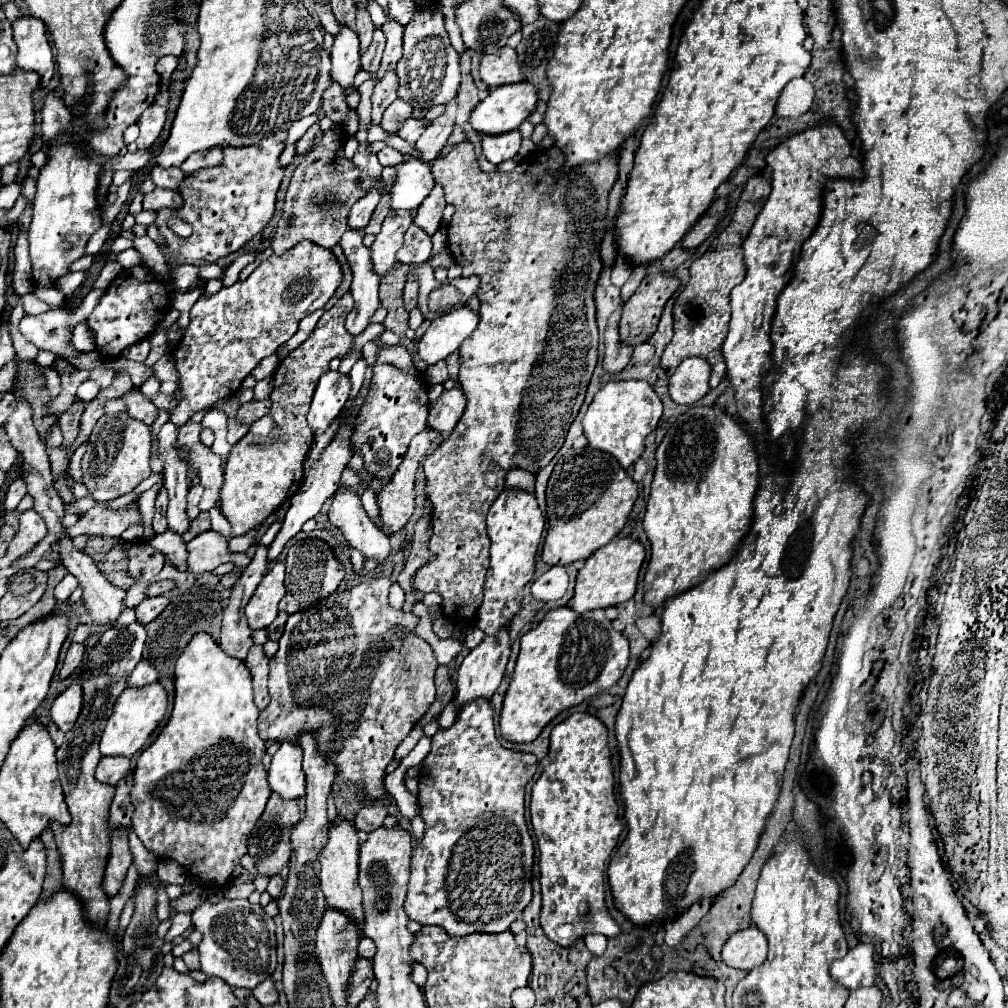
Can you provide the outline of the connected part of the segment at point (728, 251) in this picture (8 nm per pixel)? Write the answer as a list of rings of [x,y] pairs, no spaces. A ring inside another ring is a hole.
[[[757,174],[749,178],[739,202],[737,210],[729,222],[729,226],[713,240],[711,248],[691,264],[691,280],[685,290],[679,294],[673,306],[673,320],[675,320],[675,334],[673,340],[667,344],[661,356],[661,368],[673,370],[685,358],[699,356],[711,364],[711,388],[717,388],[719,382],[727,376],[727,366],[721,354],[721,346],[727,338],[729,330],[729,292],[743,282],[745,278],[745,262],[743,262],[743,242],[745,234],[751,232],[757,214],[761,212],[767,196],[771,192],[771,176]]]

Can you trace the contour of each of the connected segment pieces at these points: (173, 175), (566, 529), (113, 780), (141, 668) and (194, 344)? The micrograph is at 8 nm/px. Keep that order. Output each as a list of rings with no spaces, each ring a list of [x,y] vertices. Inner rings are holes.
[[[158,166],[151,171],[151,178],[157,187],[178,191],[185,174],[180,168],[164,169]]]
[[[589,446],[565,452],[555,464],[547,486],[549,530],[541,552],[543,562],[567,566],[577,560],[587,560],[595,550],[619,534],[637,496],[637,484],[611,454]]]
[[[109,756],[109,758],[99,760],[99,764],[95,768],[95,778],[99,782],[115,786],[127,772],[129,772],[129,758]]]
[[[141,660],[141,662],[135,666],[133,674],[129,676],[127,684],[133,686],[133,688],[141,688],[141,686],[147,686],[147,684],[157,682],[157,680],[159,680],[159,672],[153,668],[153,664],[149,664],[147,660]]]
[[[299,242],[295,248],[285,252],[283,256],[271,254],[265,258],[245,282],[235,282],[229,288],[221,288],[215,296],[201,296],[197,304],[191,308],[191,324],[189,330],[183,334],[181,342],[173,350],[175,366],[179,372],[179,394],[183,396],[175,412],[171,414],[171,422],[175,426],[185,424],[195,412],[211,410],[213,404],[221,398],[233,396],[241,382],[251,374],[251,370],[265,358],[275,354],[275,350],[287,342],[295,332],[297,324],[303,316],[323,308],[329,298],[335,294],[343,280],[341,266],[331,250],[315,246],[313,242]]]

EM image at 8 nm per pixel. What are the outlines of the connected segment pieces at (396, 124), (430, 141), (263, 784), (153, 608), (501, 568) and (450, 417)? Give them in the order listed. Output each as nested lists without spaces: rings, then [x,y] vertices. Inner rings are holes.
[[[397,98],[397,100],[385,110],[381,128],[383,128],[387,134],[397,134],[399,128],[401,128],[401,124],[411,118],[411,112],[413,112],[413,108],[411,108],[407,102],[403,102],[403,100]]]
[[[457,100],[445,104],[447,110],[443,116],[435,118],[431,126],[423,132],[423,136],[417,140],[417,150],[419,150],[419,160],[423,162],[433,162],[439,158],[443,146],[447,144],[447,138],[451,136],[451,130],[455,126],[455,110],[457,110]]]
[[[199,632],[193,636],[193,640],[187,644],[183,654],[177,658],[175,664],[175,704],[173,704],[173,714],[167,722],[167,726],[161,730],[157,740],[147,746],[135,766],[133,774],[133,790],[131,790],[131,804],[135,806],[135,816],[131,822],[131,830],[141,838],[147,850],[157,854],[161,860],[175,860],[179,866],[187,870],[189,876],[197,876],[205,888],[225,888],[231,882],[233,870],[239,866],[241,856],[247,854],[247,840],[251,836],[251,828],[255,828],[255,820],[263,814],[263,808],[271,796],[271,788],[267,784],[267,772],[261,764],[261,758],[265,756],[265,742],[257,734],[257,718],[259,718],[259,708],[253,702],[253,688],[251,688],[251,674],[245,666],[245,662],[227,656],[219,644],[207,636],[205,632]]]
[[[155,596],[155,598],[145,598],[137,608],[137,622],[139,624],[149,624],[151,620],[155,620],[155,616],[159,616],[159,612],[163,612],[163,608],[169,604],[167,596]]]
[[[503,490],[499,498],[493,502],[487,514],[487,532],[491,538],[491,568],[485,578],[483,604],[475,618],[477,626],[485,634],[499,634],[499,630],[505,628],[521,610],[523,588],[533,578],[543,528],[545,518],[533,494],[521,490]]]
[[[461,386],[443,390],[443,394],[429,406],[427,424],[441,434],[449,434],[455,428],[455,424],[459,422],[465,404],[467,402],[465,402]]]

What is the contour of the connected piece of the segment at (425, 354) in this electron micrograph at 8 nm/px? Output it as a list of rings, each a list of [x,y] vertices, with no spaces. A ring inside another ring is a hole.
[[[467,306],[447,312],[431,322],[427,332],[419,342],[419,356],[427,364],[435,364],[445,360],[451,352],[455,352],[461,342],[477,328],[479,314]]]

